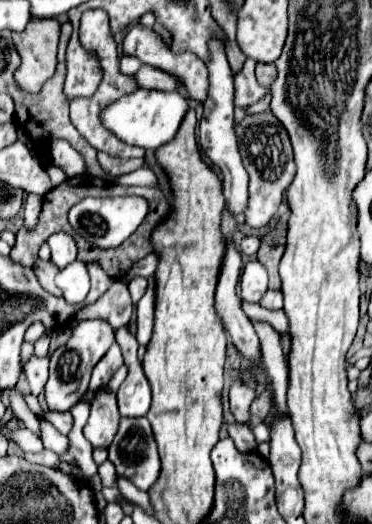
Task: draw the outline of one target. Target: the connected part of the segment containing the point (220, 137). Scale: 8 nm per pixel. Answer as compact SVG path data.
M211 36L209 42L209 60L207 60L207 70L209 70L209 90L205 98L205 112L199 122L199 144L209 156L209 160L221 168L221 178L223 178L223 196L225 196L225 208L229 214L241 214L247 208L249 192L247 192L247 170L243 168L243 160L239 154L239 144L235 136L235 118L233 118L233 74L225 56L225 46L217 36Z

